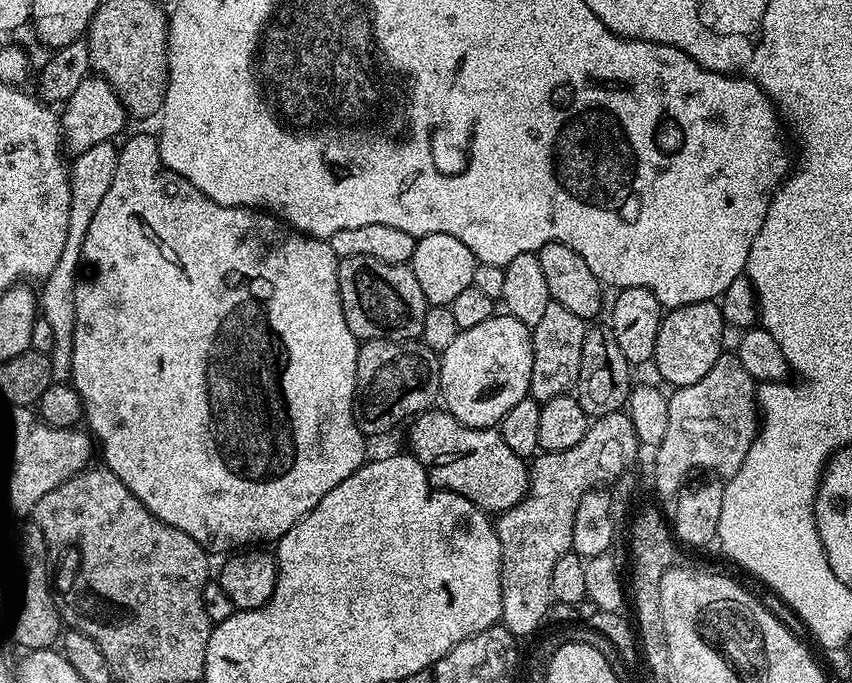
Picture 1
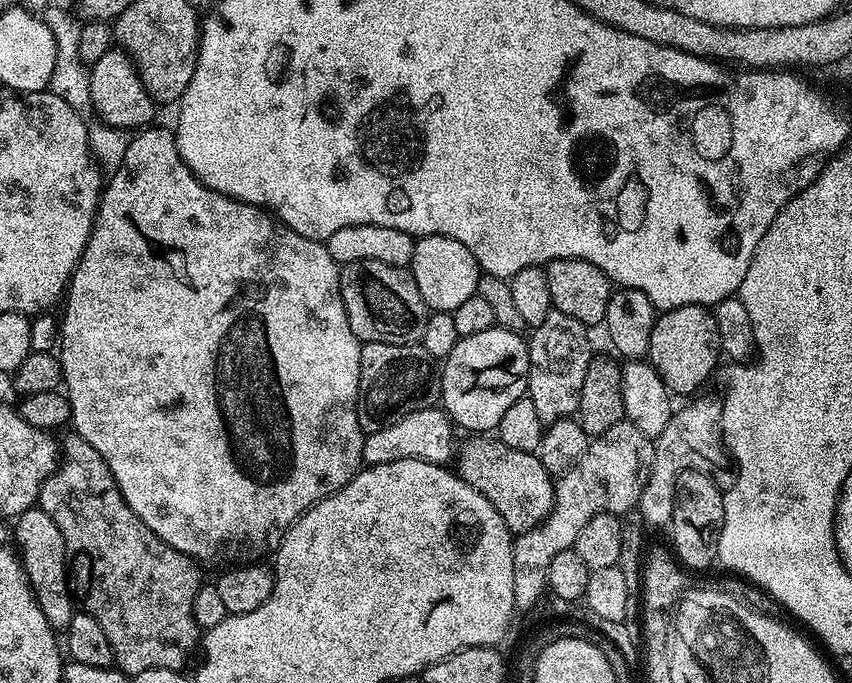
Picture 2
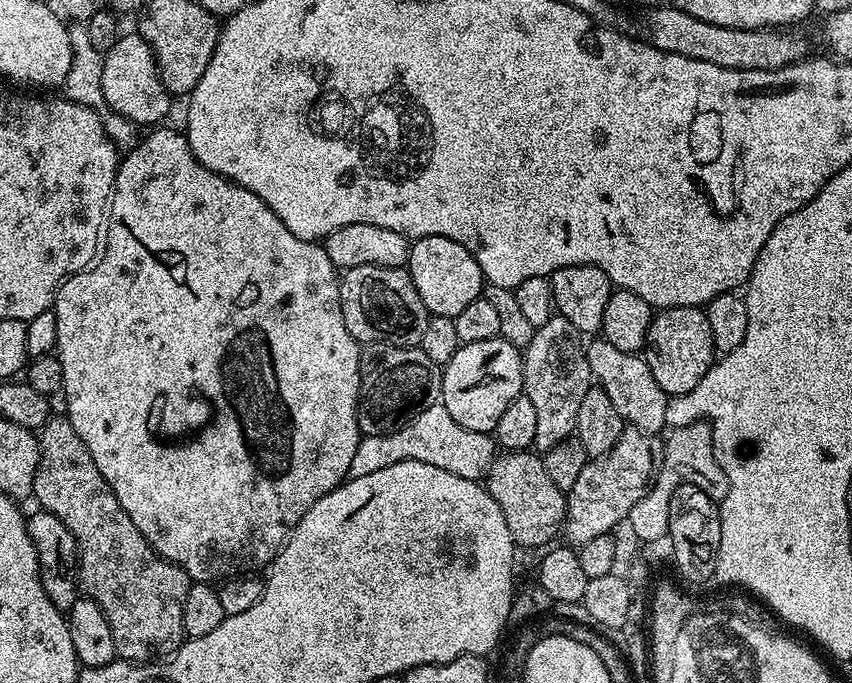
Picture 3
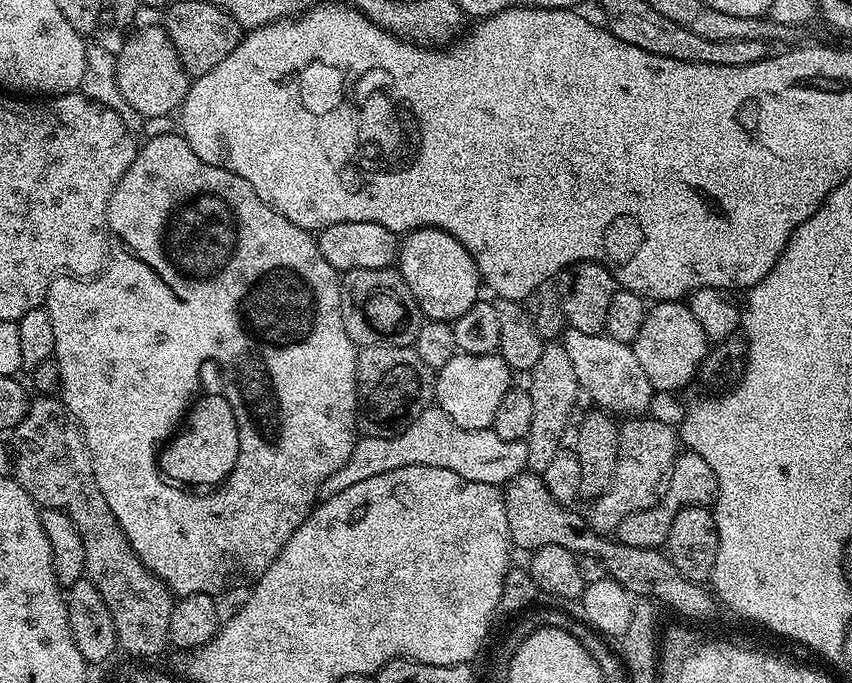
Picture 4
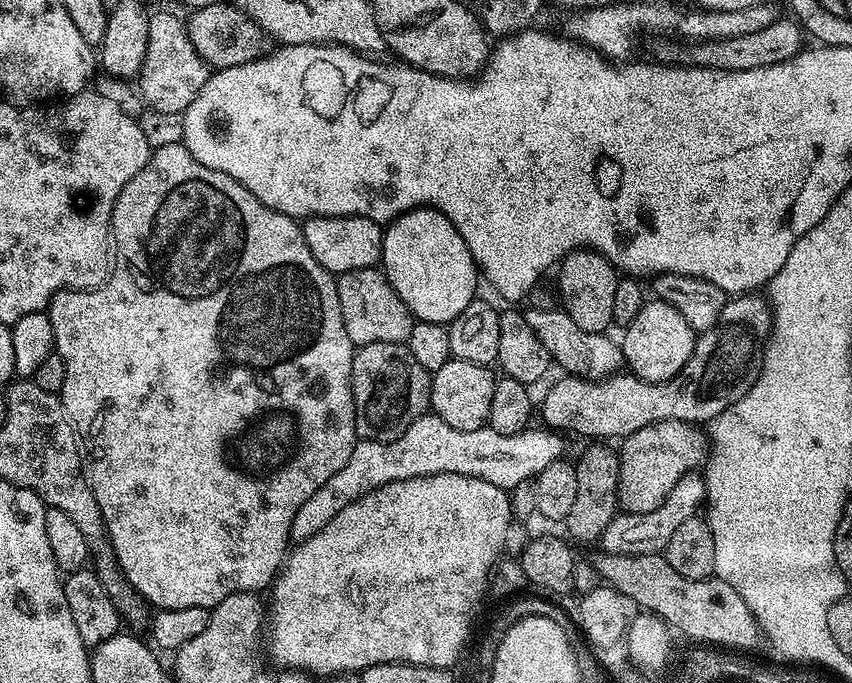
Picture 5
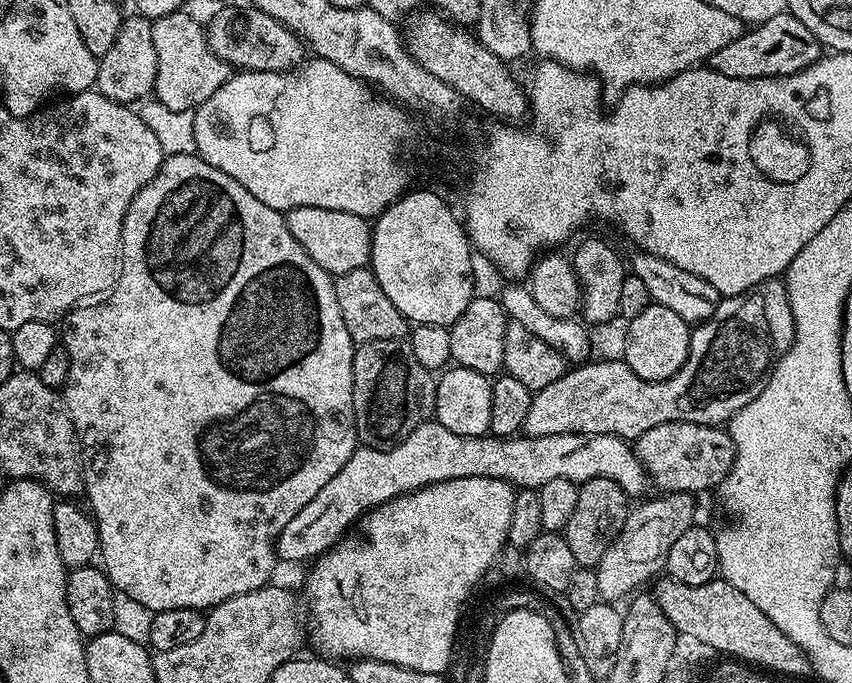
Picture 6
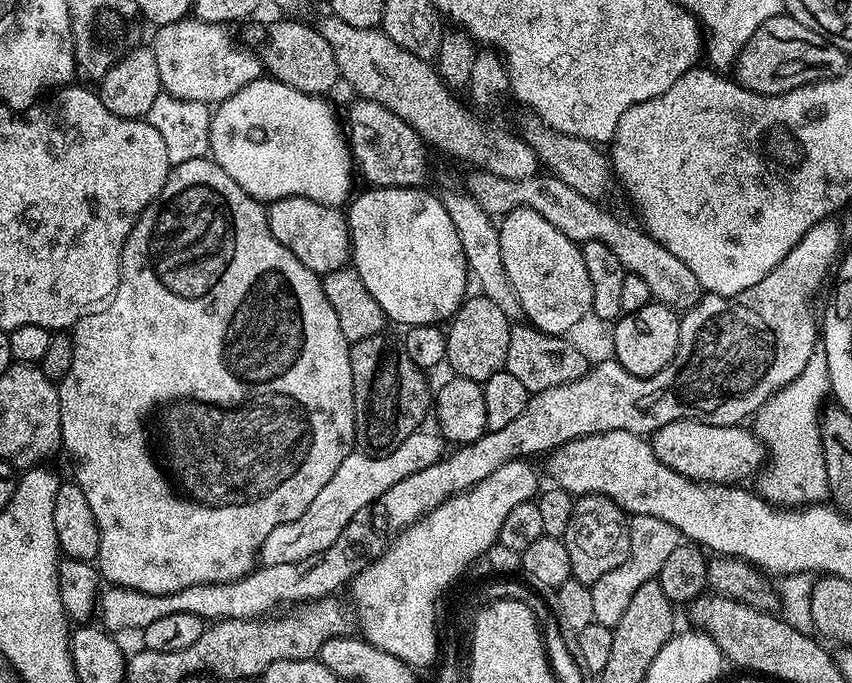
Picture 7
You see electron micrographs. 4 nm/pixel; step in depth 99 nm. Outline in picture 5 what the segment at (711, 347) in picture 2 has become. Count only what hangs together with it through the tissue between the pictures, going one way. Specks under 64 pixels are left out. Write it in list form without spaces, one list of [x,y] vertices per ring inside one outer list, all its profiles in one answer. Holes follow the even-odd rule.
[[[655,298],[645,299],[642,310],[638,310],[634,322],[630,322],[623,332],[624,340],[621,339],[619,345],[627,371],[651,384],[661,384],[681,372],[686,362],[690,362],[690,354],[694,354],[698,339],[690,322],[686,322],[674,306]]]

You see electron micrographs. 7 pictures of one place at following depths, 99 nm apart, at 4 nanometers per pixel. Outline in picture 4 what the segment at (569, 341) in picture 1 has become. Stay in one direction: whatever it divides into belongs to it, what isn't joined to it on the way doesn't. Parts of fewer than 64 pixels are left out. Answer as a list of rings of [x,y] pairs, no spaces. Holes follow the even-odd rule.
[[[545,343],[542,357],[535,363],[529,373],[528,389],[533,403],[533,421],[530,422],[525,444],[527,446],[527,471],[536,475],[543,475],[547,463],[554,455],[561,451],[562,438],[566,432],[568,422],[576,406],[577,398],[580,398],[579,384],[570,358],[566,355],[563,343]]]

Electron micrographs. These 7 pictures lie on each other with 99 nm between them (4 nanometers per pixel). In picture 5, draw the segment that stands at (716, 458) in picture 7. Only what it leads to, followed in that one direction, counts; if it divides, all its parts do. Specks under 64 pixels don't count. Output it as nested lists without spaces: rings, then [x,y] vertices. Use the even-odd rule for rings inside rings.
[[[663,420],[642,426],[642,430],[634,430],[634,434],[623,437],[621,444],[624,445],[618,448],[620,473],[616,499],[624,512],[634,514],[658,510],[666,494],[678,486],[678,478],[697,471],[705,463],[710,447],[705,433],[697,425],[684,420]]]

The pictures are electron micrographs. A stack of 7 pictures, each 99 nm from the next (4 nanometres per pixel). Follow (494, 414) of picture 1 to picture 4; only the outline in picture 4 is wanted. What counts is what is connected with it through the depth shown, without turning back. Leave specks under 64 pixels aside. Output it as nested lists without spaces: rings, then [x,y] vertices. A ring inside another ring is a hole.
[[[457,354],[446,362],[435,373],[436,395],[435,403],[458,426],[466,430],[482,430],[491,428],[494,414],[502,402],[502,394],[506,394],[514,384],[514,373],[508,363],[499,354],[482,354],[481,356],[466,356]]]

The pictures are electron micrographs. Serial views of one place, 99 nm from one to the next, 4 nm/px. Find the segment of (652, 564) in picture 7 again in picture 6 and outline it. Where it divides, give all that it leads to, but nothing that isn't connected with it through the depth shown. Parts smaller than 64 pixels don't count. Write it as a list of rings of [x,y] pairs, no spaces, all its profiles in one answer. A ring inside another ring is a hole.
[[[669,492],[657,495],[657,500],[648,500],[644,508],[633,507],[629,511],[616,541],[602,554],[594,571],[598,578],[598,594],[601,601],[616,602],[631,597],[648,579],[657,575],[652,564],[659,565],[674,542],[688,528],[693,527],[696,504],[691,492]],[[653,575],[653,576],[652,576]],[[652,576],[652,577],[651,577]],[[636,588],[636,589],[635,589]],[[624,596],[624,597],[623,597]]]

